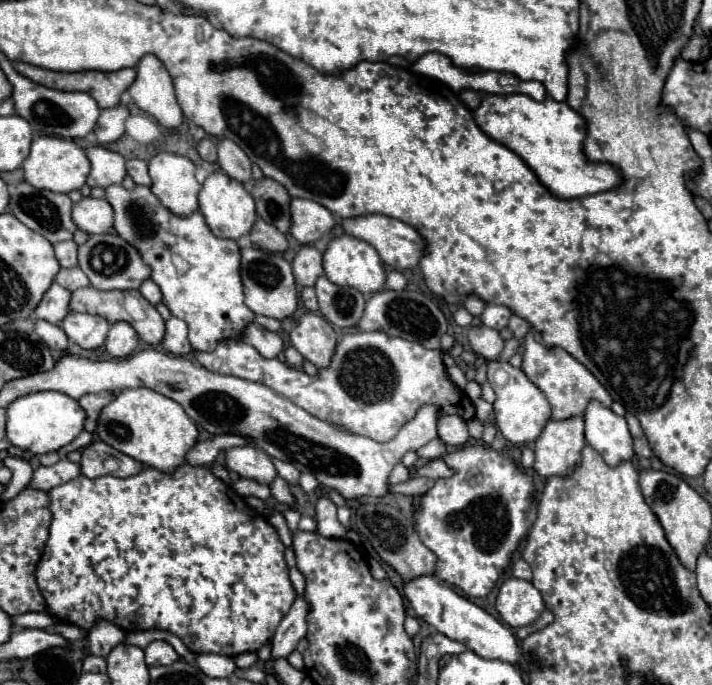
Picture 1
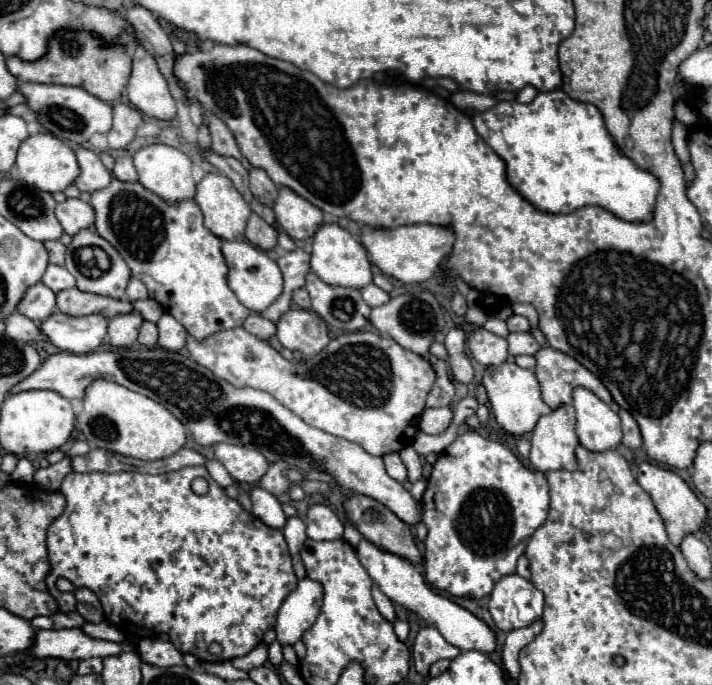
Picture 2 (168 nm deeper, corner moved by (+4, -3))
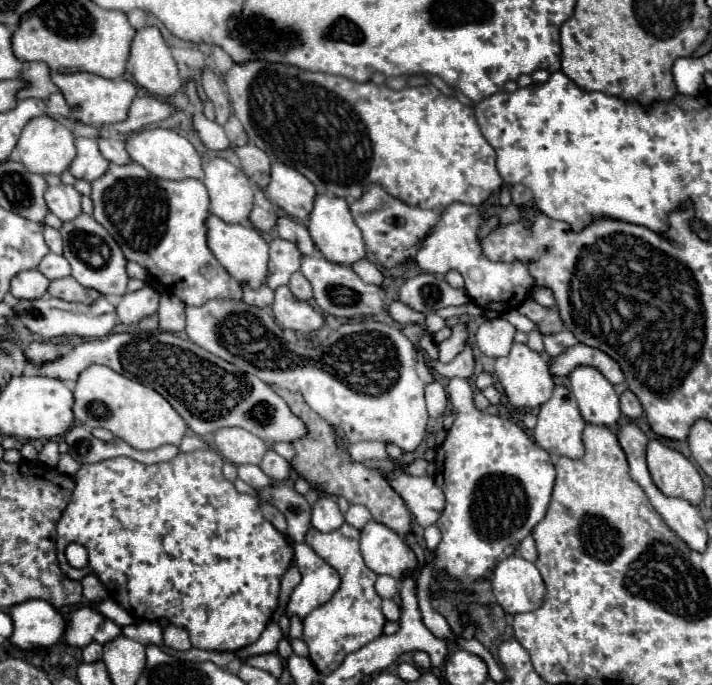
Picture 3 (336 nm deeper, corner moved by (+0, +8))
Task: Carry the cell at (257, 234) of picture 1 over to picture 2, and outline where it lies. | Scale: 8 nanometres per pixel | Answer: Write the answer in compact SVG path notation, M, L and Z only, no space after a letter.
M256 213L250 215L248 227L246 227L246 233L244 233L244 235L246 235L246 239L248 239L252 245L260 247L262 251L274 249L276 243L278 243L278 231L276 231L276 227L268 225L268 223L266 223L262 217L258 217Z

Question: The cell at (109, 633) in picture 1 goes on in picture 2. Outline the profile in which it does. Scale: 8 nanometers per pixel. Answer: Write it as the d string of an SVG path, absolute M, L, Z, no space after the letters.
M78 589L78 591L76 591L76 601L78 601L76 611L78 611L88 623L102 623L102 621L104 621L102 605L100 605L98 597L96 597L90 589Z

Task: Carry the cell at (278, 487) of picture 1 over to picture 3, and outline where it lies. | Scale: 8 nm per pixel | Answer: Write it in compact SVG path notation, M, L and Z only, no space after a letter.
M268 450L260 462L260 468L262 472L270 478L270 480L276 480L276 482L284 482L290 474L290 464L288 460L284 460L282 456L278 456L274 450Z

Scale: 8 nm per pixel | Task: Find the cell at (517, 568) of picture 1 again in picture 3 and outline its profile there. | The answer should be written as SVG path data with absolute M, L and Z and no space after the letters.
M526 536L520 546L518 546L518 554L530 562L536 562L538 558L538 552L536 552L536 544L534 544L534 538L532 536Z

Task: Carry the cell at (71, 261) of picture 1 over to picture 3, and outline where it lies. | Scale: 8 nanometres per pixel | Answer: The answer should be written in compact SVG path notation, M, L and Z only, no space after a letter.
M44 226L44 240L54 254L62 254L62 236L58 230Z

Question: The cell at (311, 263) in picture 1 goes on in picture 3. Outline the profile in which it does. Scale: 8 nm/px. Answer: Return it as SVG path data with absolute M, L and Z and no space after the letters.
M274 238L270 242L270 262L268 262L266 284L272 290L282 284L288 284L290 276L296 270L300 270L300 260L302 260L302 252L298 250L296 244L282 238Z

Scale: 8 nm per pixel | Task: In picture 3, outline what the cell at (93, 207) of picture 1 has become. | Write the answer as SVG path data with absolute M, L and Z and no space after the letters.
M58 184L58 186L48 186L44 200L48 204L48 210L56 214L62 222L74 220L82 212L80 208L80 194L74 190L74 186Z

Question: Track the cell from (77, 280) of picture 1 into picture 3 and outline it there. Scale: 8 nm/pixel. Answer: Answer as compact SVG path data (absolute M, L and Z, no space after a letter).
M46 254L42 258L42 262L38 264L38 270L48 278L48 280L58 280L64 276L70 276L70 264L64 256L58 254Z

